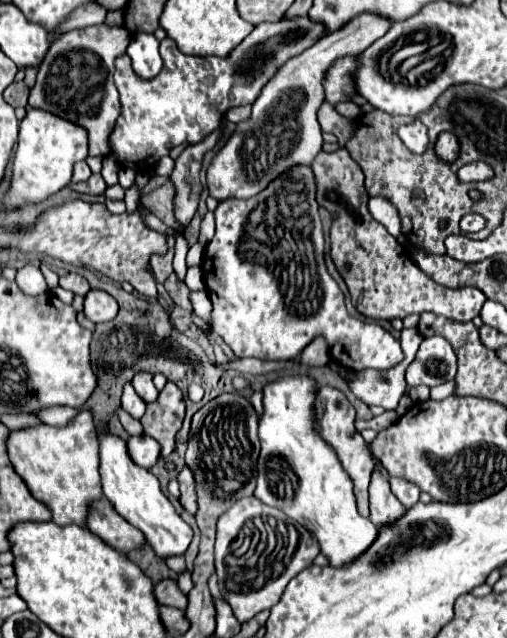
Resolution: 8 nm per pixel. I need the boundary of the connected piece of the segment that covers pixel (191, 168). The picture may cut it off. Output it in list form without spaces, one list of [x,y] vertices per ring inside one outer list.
[[[215,130],[203,142],[195,144],[195,146],[187,146],[181,152],[181,156],[175,160],[175,168],[169,178],[175,186],[175,198],[173,198],[175,220],[179,222],[179,226],[183,230],[189,226],[191,218],[197,212],[197,202],[199,202],[199,194],[201,194],[199,170],[201,170],[203,154],[215,146],[219,136],[221,136],[221,130]]]

